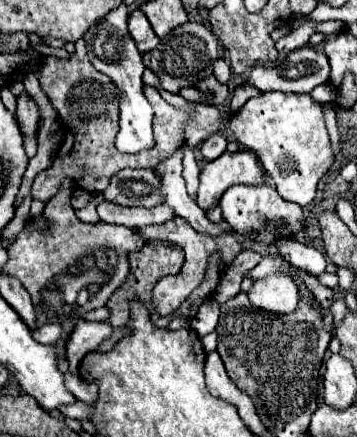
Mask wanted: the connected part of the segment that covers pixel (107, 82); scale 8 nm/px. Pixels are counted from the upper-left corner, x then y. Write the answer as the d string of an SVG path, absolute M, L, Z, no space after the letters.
M77 40L75 42L75 54L69 60L55 60L43 58L41 60L41 88L43 92L49 96L53 108L59 112L63 126L65 128L65 138L55 154L53 166L39 172L33 188L31 188L31 196L35 200L51 200L61 182L65 178L71 178L77 186L97 194L103 192L111 180L113 174L117 174L123 168L153 168L157 166L165 156L173 154L177 148L183 146L183 122L187 120L187 112L169 106L161 94L151 88L145 86L143 94L147 96L149 104L155 110L155 148L147 150L147 154L121 154L115 148L115 136L119 132L119 92L115 88L115 84L111 82L111 78L107 78L105 74L97 72L93 68L93 64L89 64L87 52L85 52L85 40Z

